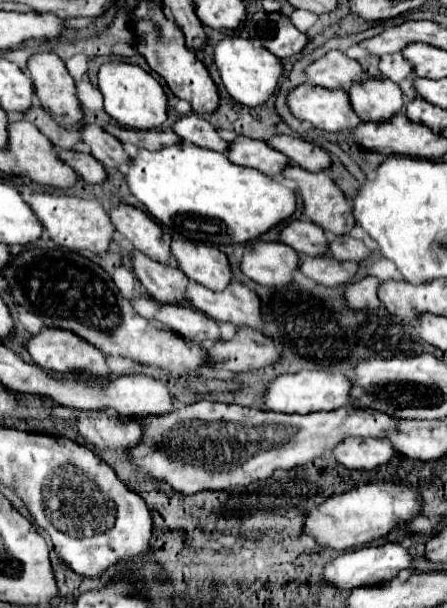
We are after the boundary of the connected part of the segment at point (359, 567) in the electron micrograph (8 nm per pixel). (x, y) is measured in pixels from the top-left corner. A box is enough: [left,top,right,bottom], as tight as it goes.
[324,543,412,589]

